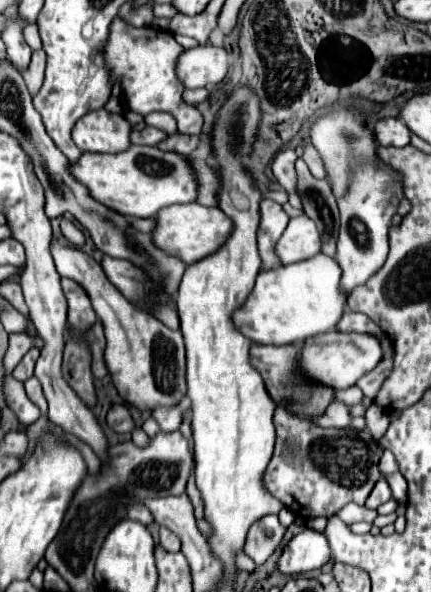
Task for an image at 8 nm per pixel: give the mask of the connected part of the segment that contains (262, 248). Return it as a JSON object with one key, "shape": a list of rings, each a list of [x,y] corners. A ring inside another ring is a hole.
{"shape":[[[271,199],[261,201],[261,225],[257,233],[259,243],[259,255],[263,259],[263,269],[273,269],[279,265],[279,259],[275,255],[275,243],[285,231],[289,217],[283,211],[283,207]]]}

